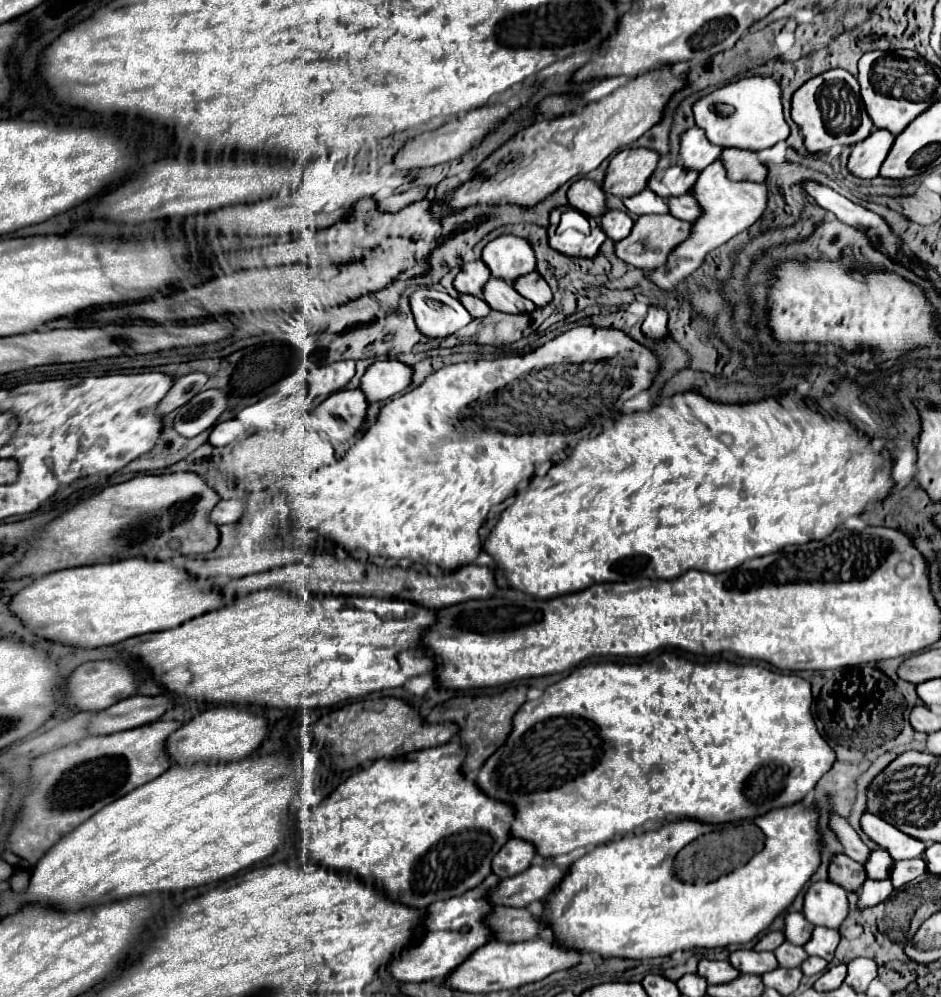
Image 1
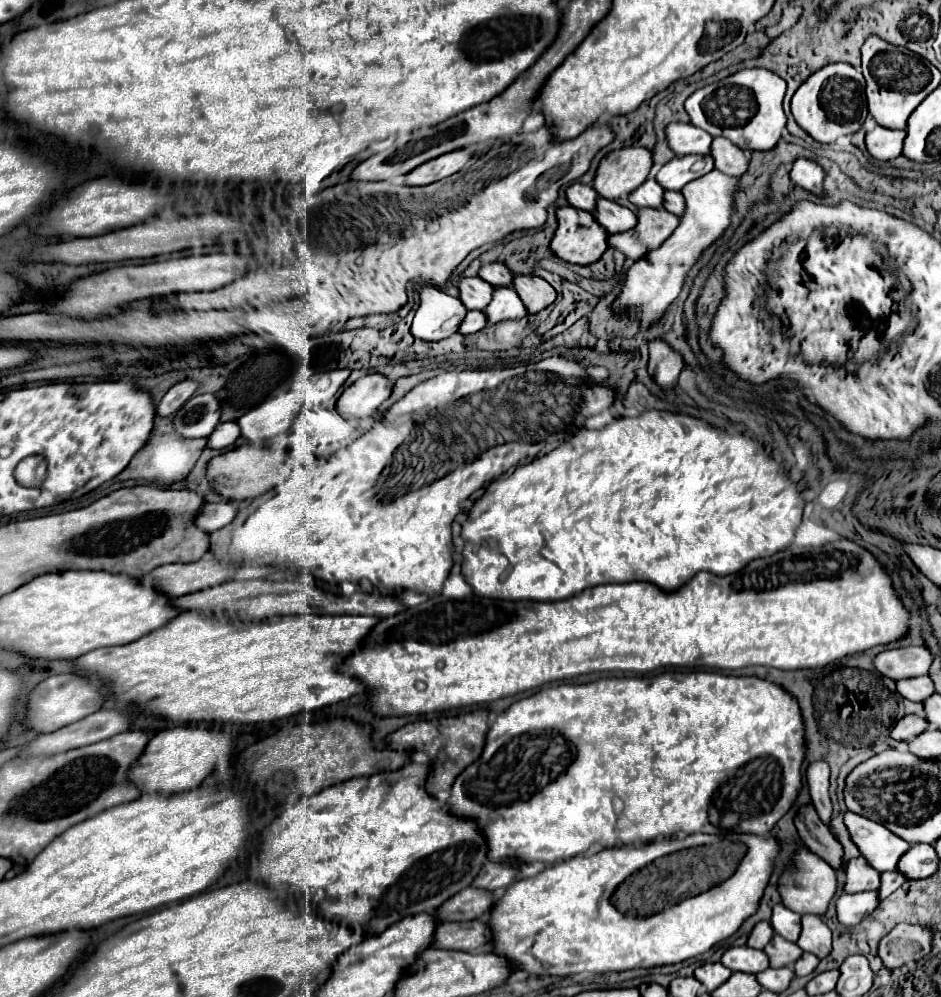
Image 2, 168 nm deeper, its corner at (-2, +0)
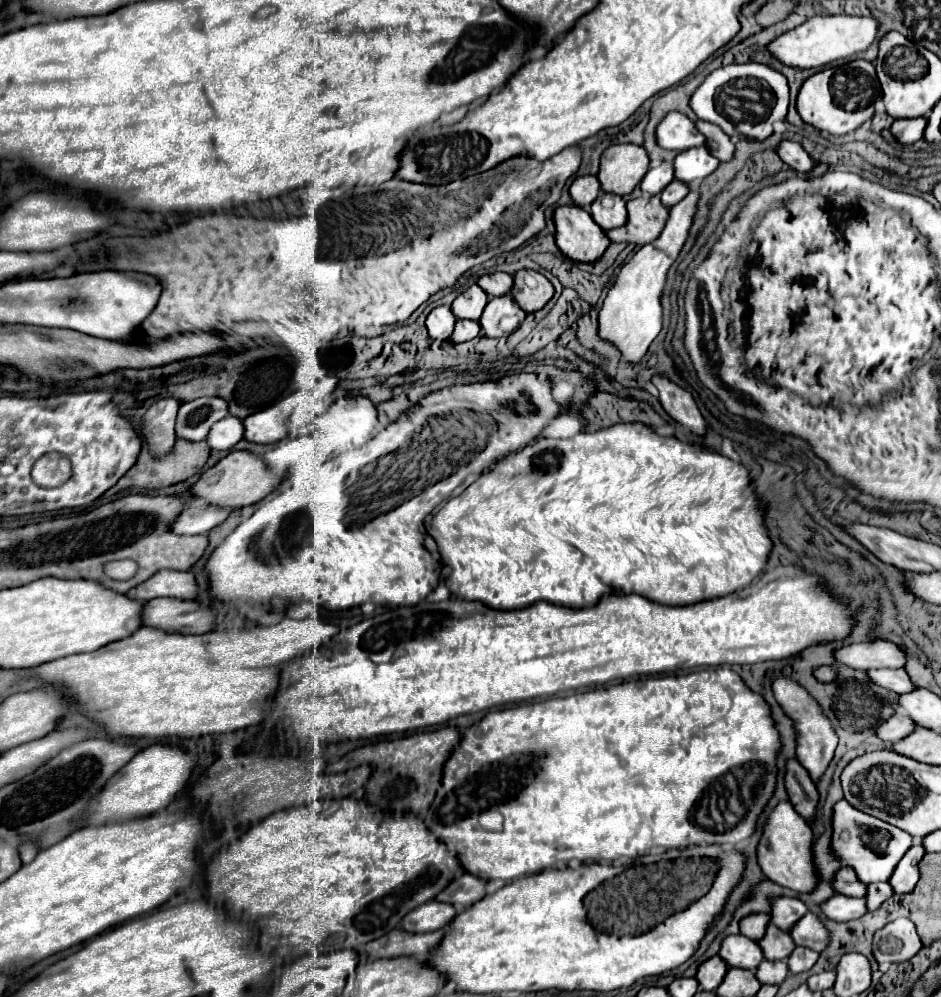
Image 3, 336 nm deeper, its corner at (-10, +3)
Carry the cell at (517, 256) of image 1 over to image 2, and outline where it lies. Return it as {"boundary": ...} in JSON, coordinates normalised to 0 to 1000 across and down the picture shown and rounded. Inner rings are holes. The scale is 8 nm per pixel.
{"boundary":[[[533,264],[512,266],[508,278],[514,280],[516,284],[521,284],[523,288],[544,288],[544,274]]]}

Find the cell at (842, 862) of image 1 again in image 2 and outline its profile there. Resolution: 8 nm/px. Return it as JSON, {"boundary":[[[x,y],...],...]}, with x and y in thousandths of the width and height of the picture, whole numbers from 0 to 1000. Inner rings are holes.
{"boundary":[[[854,807],[844,819],[844,827],[854,848],[871,858],[884,872],[895,870],[895,848],[886,842],[882,831],[871,823],[865,807]]]}

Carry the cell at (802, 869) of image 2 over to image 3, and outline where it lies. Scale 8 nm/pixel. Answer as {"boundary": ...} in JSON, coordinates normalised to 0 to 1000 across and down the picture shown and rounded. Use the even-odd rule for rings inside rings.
{"boundary":[[[829,804],[823,814],[818,816],[818,822],[812,828],[812,837],[806,847],[806,865],[812,875],[812,879],[829,889],[835,889],[848,897],[861,897],[871,885],[869,871],[865,867],[865,835],[857,826],[857,822],[846,816],[840,804]]]}

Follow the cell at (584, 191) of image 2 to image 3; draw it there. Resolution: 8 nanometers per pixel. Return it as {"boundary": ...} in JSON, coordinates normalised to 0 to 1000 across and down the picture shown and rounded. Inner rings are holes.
{"boundary":[[[614,177],[606,187],[608,201],[618,209],[627,209],[629,201],[633,201],[635,193],[638,193],[638,183],[633,177]]]}

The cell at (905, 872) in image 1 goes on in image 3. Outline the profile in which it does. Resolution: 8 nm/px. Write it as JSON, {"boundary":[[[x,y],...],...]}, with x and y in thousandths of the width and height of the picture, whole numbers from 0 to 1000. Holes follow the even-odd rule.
{"boundary":[[[944,885],[922,887],[922,897],[920,897],[922,913],[931,913],[931,911],[935,911],[935,907],[942,905],[948,897],[950,897],[950,895],[948,895],[948,889],[946,889]]]}

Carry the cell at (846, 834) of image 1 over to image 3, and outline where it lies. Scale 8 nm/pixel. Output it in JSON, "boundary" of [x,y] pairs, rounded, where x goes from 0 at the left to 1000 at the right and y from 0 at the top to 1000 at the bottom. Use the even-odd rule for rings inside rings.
{"boundary":[[[827,680],[820,684],[820,692],[823,692],[823,698],[825,702],[831,706],[831,710],[835,712],[837,718],[842,718],[846,722],[846,732],[848,732],[848,764],[859,772],[859,776],[863,778],[863,782],[869,786],[874,776],[878,774],[880,766],[884,764],[886,760],[886,752],[888,752],[888,746],[891,746],[891,738],[888,734],[884,732],[884,726],[882,722],[874,716],[874,710],[865,704],[865,700],[854,692],[850,690],[844,682],[835,682],[835,680]]]}

